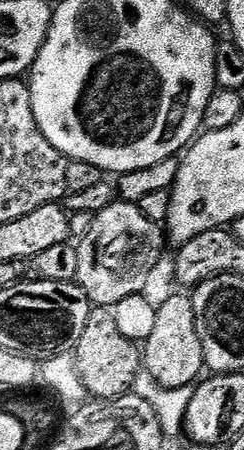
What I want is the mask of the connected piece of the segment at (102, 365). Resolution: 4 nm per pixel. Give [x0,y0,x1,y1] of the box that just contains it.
[73,306,141,400]

